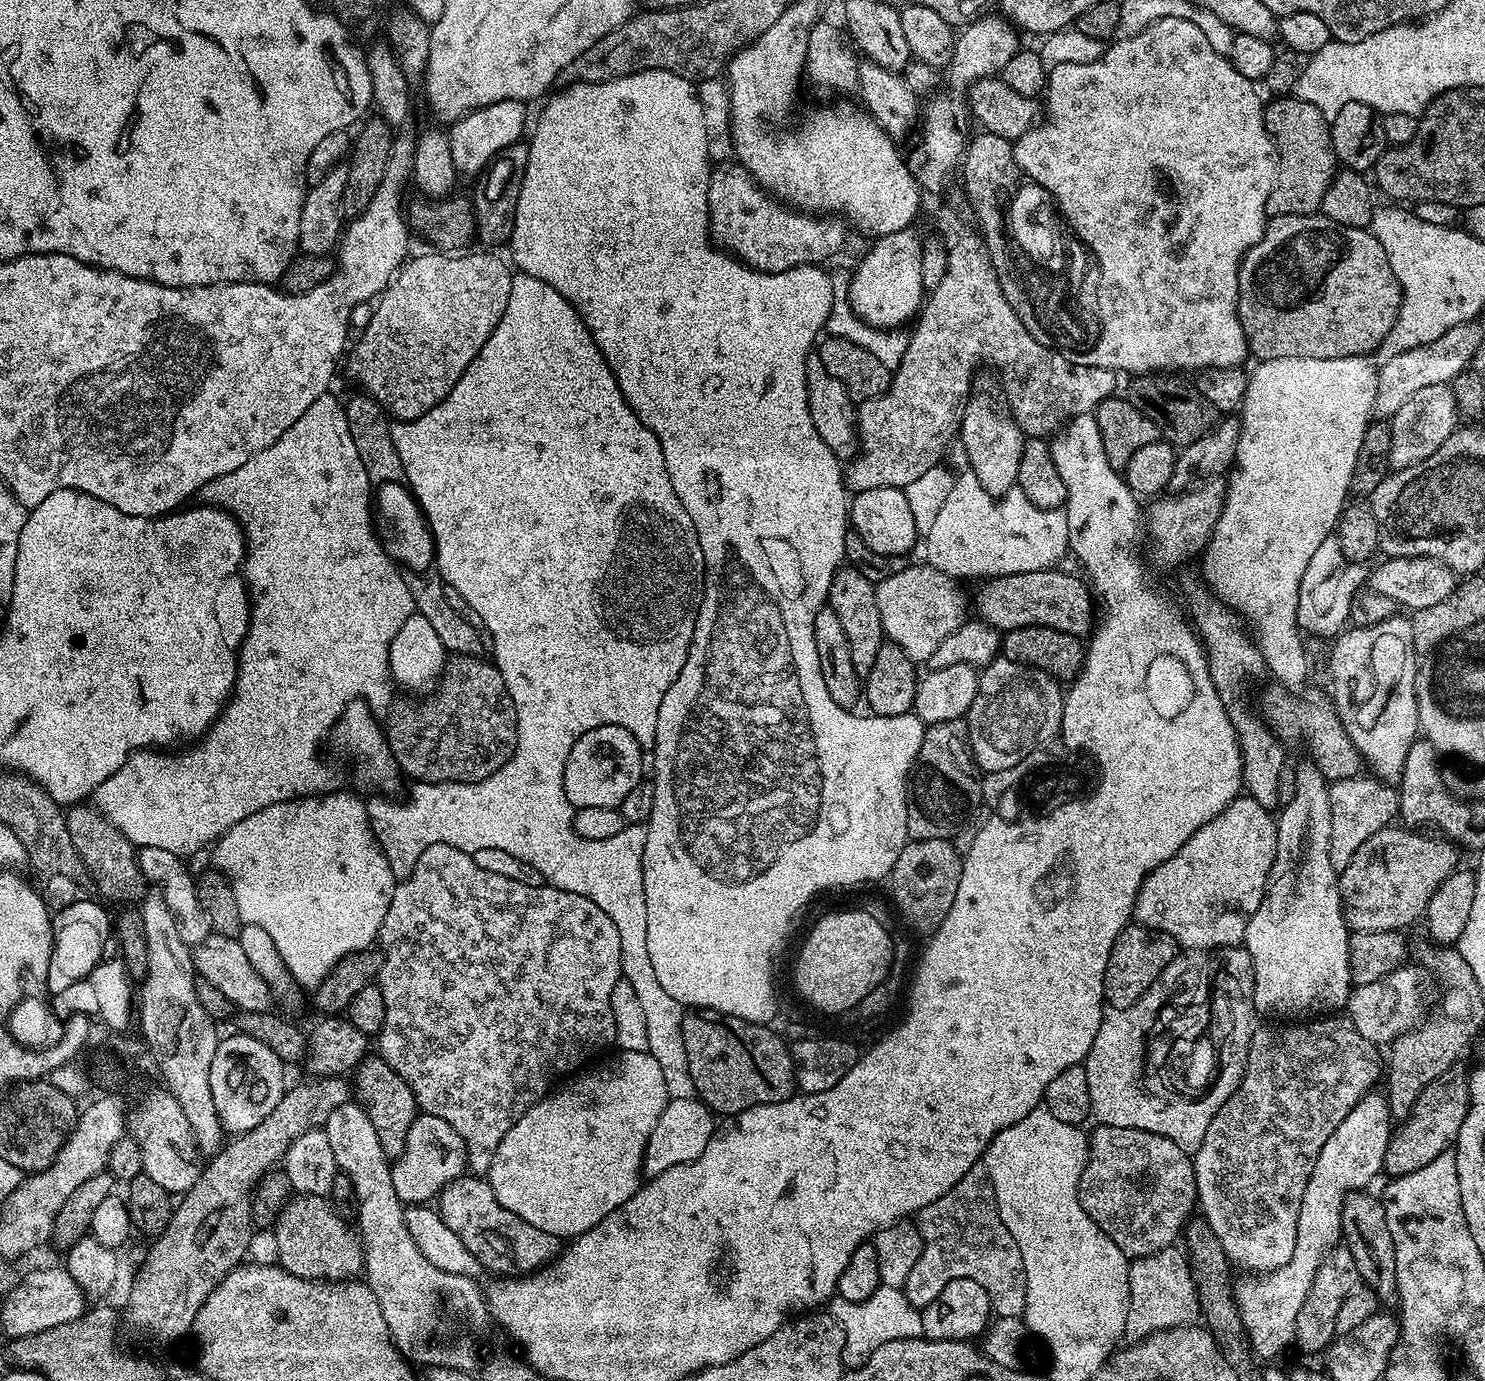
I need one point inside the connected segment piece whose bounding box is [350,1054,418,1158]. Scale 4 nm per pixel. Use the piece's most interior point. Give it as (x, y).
(389, 1103)

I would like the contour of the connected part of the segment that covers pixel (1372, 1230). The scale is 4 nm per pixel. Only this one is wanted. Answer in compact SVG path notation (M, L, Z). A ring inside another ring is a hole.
M1362 1190L1352 1193L1343 1203L1341 1235L1344 1237L1345 1247L1351 1252L1357 1277L1371 1286L1377 1301L1383 1307L1394 1308L1399 1305L1394 1242L1381 1199L1368 1194L1370 1193Z

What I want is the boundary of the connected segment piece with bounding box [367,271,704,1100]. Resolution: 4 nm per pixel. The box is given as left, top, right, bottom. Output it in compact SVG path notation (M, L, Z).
M517 271L512 278L510 302L506 302L506 310L498 322L498 326L486 338L482 350L466 366L462 378L422 418L402 420L392 424L394 446L398 450L398 458L402 458L404 480L410 489L420 509L428 521L432 536L435 540L434 564L440 569L441 578L445 585L454 593L457 592L466 603L472 607L477 621L483 631L492 635L492 648L496 651L494 663L502 674L508 696L516 713L516 749L512 752L512 759L506 762L490 778L479 780L473 784L425 784L413 783L412 793L405 800L395 804L384 796L376 796L367 801L368 821L372 827L374 838L386 854L386 862L390 862L390 870L397 878L411 874L424 848L435 844L454 846L463 852L473 853L476 850L494 847L506 850L506 854L521 859L523 863L534 866L544 879L544 884L566 890L570 894L582 894L582 898L590 898L598 910L603 910L610 922L618 926L618 938L622 946L620 955L620 970L622 978L634 986L634 994L638 994L638 1003L642 1006L642 1015L646 1021L646 1042L648 1053L662 1066L662 1078L666 1078L666 1090L671 1099L690 1098L696 1096L694 1078L690 1078L690 1070L686 1062L686 1046L682 1043L682 1018L686 1008L680 998L670 998L666 990L662 990L662 982L658 982L654 974L654 966L650 962L650 950L646 947L646 894L644 893L644 871L642 870L642 854L646 850L647 827L642 824L629 824L615 834L612 840L588 841L580 837L573 828L574 809L566 798L564 789L564 766L562 763L562 748L560 744L568 746L578 742L582 734L597 729L598 726L618 725L632 734L635 740L645 750L653 749L656 745L658 706L664 688L671 683L672 677L683 664L684 651L689 638L694 638L696 619L700 613L700 603L704 597L704 559L702 546L698 546L698 534L694 530L694 522L690 522L690 514L686 514L686 506L674 494L674 486L668 477L666 462L662 454L662 446L655 434L645 426L635 414L632 407L624 401L618 382L605 362L604 356L598 350L594 338L588 333L588 327L580 319L579 312L573 308L554 286L534 278L530 274Z

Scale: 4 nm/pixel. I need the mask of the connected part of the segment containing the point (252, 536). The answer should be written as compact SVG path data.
M326 391L321 396L316 396L313 404L306 410L306 414L302 414L302 418L298 418L298 422L294 422L294 426L290 426L290 430L286 430L286 434L282 434L282 438L278 438L278 442L274 442L270 446L266 446L266 450L254 454L254 458L250 458L250 462L242 462L242 466L238 466L238 470L234 470L230 474L215 476L198 493L199 499L204 499L201 501L205 505L231 512L241 528L244 529L246 551L242 575L244 583L248 585L250 597L248 633L244 641L240 643L234 698L229 699L218 719L204 733L202 739L193 743L189 747L192 748L189 752L184 752L181 756L176 757L160 756L164 754L156 750L134 752L121 768L114 770L114 774L110 774L110 778L106 778L106 782L102 782L102 786L98 786L98 790L94 794L95 808L114 826L118 826L118 830L122 830L122 834L126 834L126 838L130 838L130 842L136 845L137 849L158 846L161 850L170 850L170 854L175 856L189 858L188 856L202 851L204 847L207 849L209 846L215 845L220 836L226 834L226 830L230 830L230 826L242 822L242 818L250 818L250 814L258 814L258 810L266 810L266 806L300 799L304 795L323 795L324 788L331 788L335 791L339 787L338 778L324 761L316 758L317 745L327 732L329 735L329 732L336 726L341 713L344 712L344 707L351 701L363 700L376 714L380 714L380 712L384 714L389 711L392 698L390 698L388 686L390 688L391 646L394 634L398 634L402 622L406 622L406 618L415 609L412 596L402 580L402 572L397 563L389 557L383 543L378 539L377 533L375 531L372 533L374 512L371 507L368 509L368 503L370 505L373 503L374 496L371 491L368 493L370 481L358 458L358 450L354 450L354 442L348 429L345 405L341 401L339 404L332 395L331 391Z

